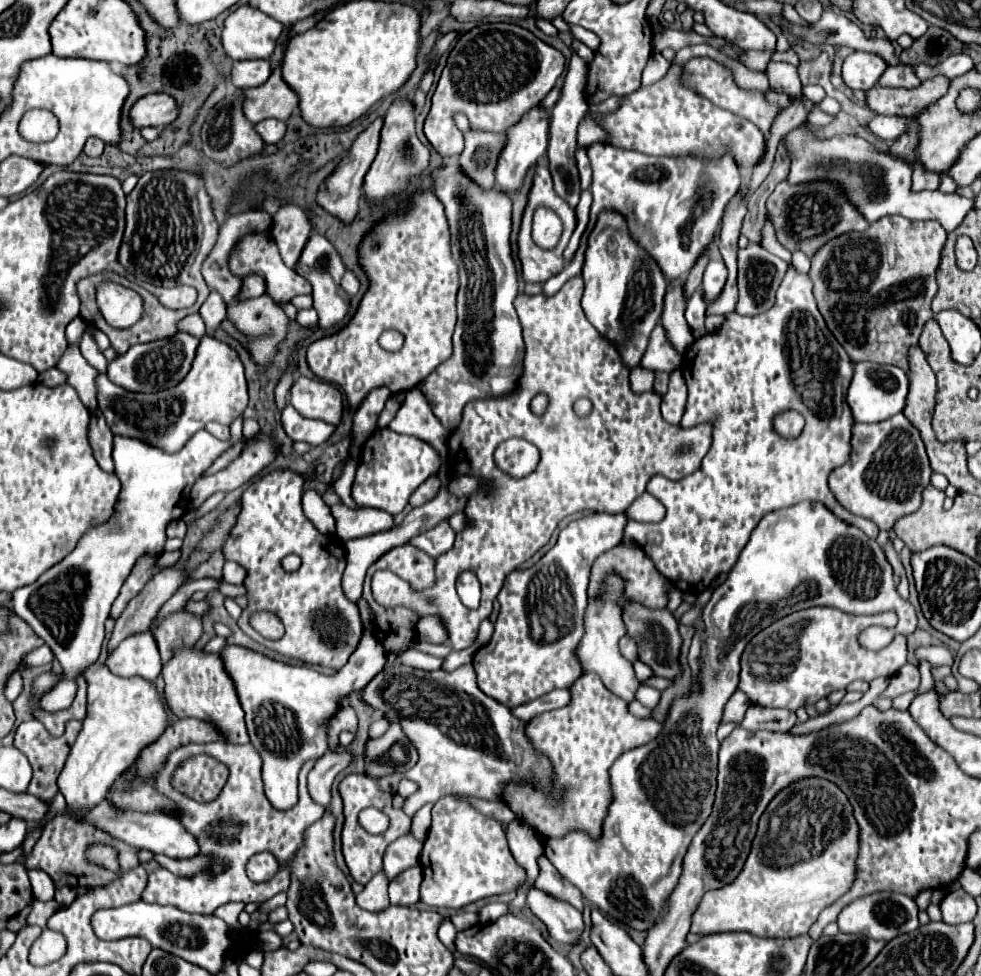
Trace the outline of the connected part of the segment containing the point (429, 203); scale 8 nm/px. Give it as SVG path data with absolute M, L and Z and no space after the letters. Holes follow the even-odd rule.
M428 192L414 196L404 216L392 216L378 224L362 242L360 260L366 274L370 276L370 288L364 294L358 312L346 328L308 346L310 370L322 380L342 386L352 408L356 408L368 396L368 392L378 386L388 386L391 395L396 395L400 390L411 390L451 356L460 284L458 266L452 262L450 254L450 232L444 216L444 206L436 196ZM386 330L398 330L404 336L404 346L400 352L386 352L378 344L380 334Z

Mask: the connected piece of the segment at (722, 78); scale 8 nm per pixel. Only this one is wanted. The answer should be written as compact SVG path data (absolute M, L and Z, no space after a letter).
M692 58L690 64L682 70L682 84L686 84L686 88L694 90L700 96L706 96L712 104L716 104L724 110L730 110L730 112L746 118L746 120L752 120L764 134L768 134L768 130L772 126L772 120L780 112L780 108L776 104L768 104L764 100L764 92L748 92L748 90L738 88L736 82L732 80L730 70L720 66L718 62L714 62L710 58Z

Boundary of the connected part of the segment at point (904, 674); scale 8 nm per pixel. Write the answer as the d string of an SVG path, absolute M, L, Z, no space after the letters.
M907 663L898 671L898 682L897 677L894 681L894 676L892 676L887 689L879 696L879 698L885 697L894 699L904 692L916 690L919 684L920 673L918 668Z

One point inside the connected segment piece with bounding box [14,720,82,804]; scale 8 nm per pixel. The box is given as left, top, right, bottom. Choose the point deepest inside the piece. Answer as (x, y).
(47, 754)

